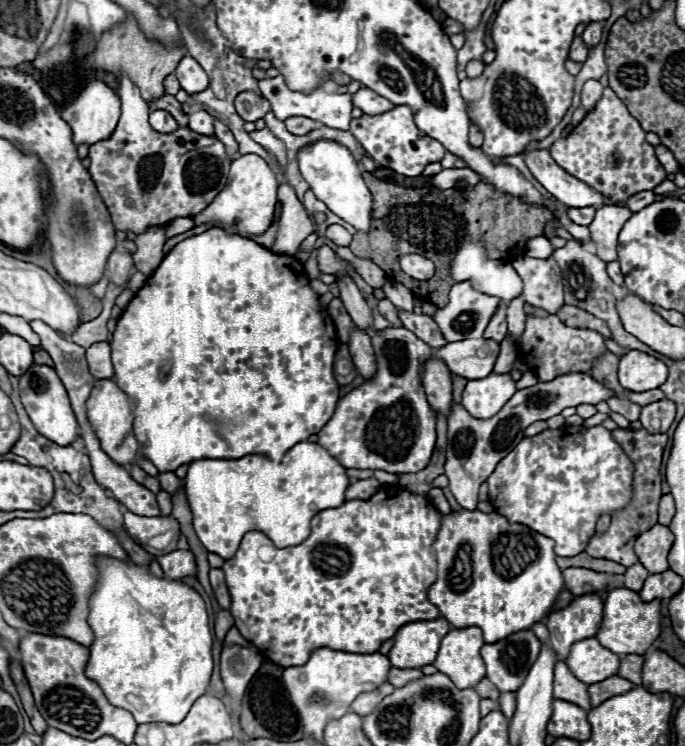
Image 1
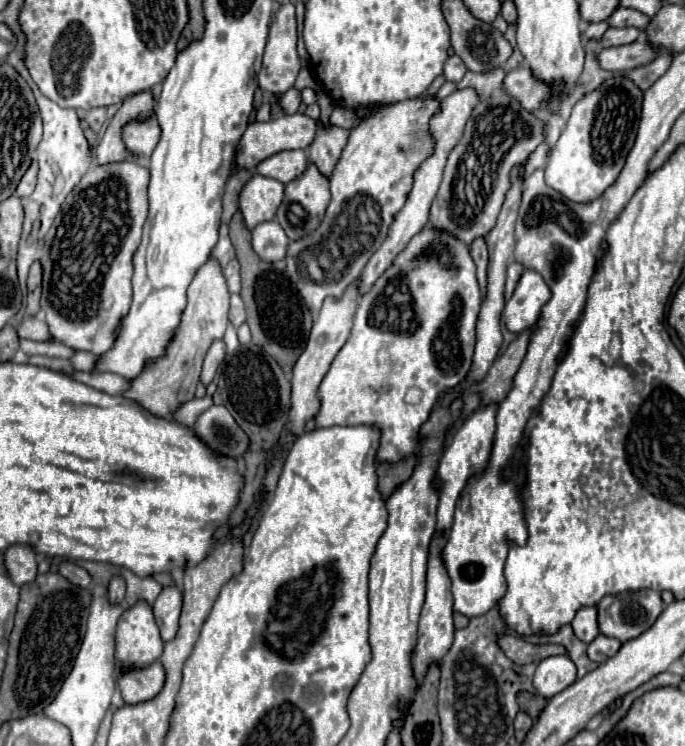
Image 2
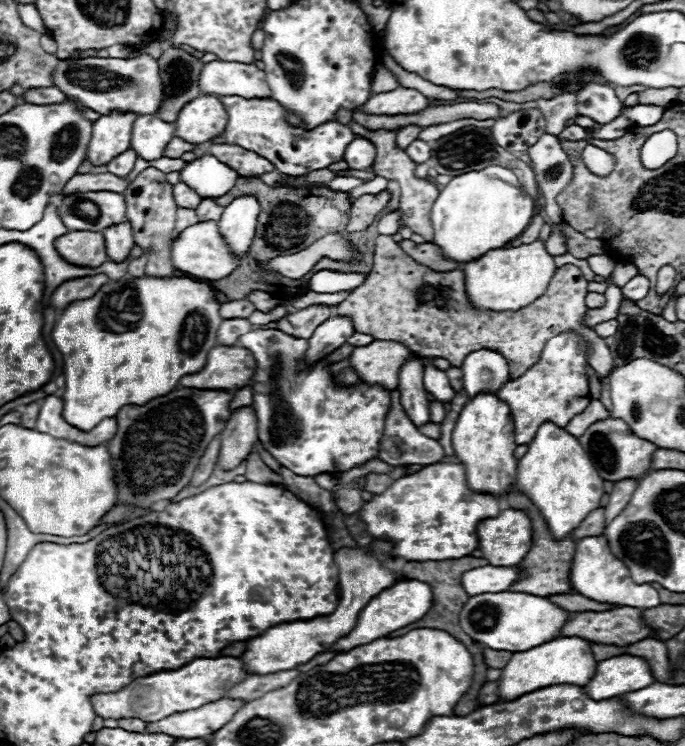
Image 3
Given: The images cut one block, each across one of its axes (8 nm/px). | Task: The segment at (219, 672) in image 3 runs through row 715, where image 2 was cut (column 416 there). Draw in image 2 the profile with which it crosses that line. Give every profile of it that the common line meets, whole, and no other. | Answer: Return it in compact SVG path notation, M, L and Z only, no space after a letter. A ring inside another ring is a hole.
M436 96L408 98L404 102L382 106L376 114L364 118L356 128L350 130L348 144L342 150L342 156L332 170L332 178L330 178L332 200L326 208L324 218L320 220L316 230L288 244L286 274L290 280L296 280L296 288L312 314L318 314L324 298L328 296L342 298L344 290L362 274L370 256L388 238L390 224L394 222L396 214L408 200L416 170L434 152L436 140L428 128L428 122L436 112L440 112L440 104L442 100Z

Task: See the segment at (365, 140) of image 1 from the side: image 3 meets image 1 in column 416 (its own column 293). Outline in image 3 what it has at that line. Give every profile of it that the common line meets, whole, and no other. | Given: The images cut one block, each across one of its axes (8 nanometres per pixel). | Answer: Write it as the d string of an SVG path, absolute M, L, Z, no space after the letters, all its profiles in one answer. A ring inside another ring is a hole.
M218 96L228 112L228 124L224 130L226 144L236 144L244 150L256 152L258 156L270 160L280 172L288 176L304 176L310 170L326 168L334 162L340 162L346 146L356 138L350 126L340 122L320 124L312 130L292 128L286 122L284 108L272 98L242 98L242 96Z

